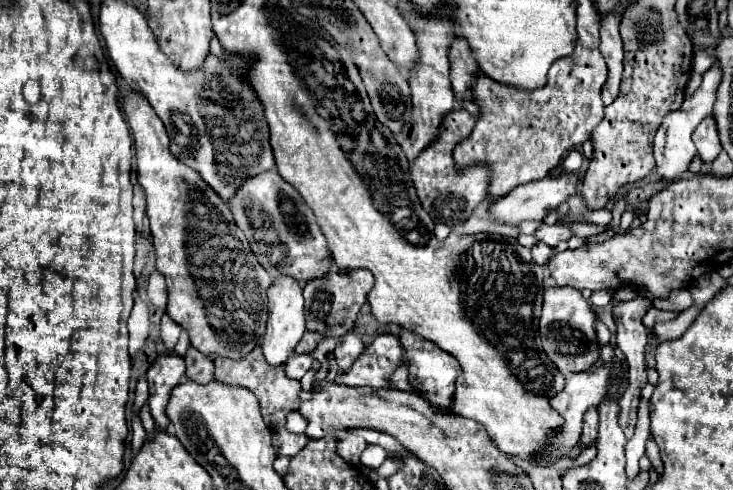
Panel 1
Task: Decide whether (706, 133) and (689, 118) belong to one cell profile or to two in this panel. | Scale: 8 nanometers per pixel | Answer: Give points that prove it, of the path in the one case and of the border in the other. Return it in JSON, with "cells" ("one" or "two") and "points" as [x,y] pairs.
{"cells":"two","points":[[697,155],[697,149],[692,139],[693,132],[697,129],[697,126],[699,126],[699,124],[705,118],[708,118],[708,115],[712,115]]}

